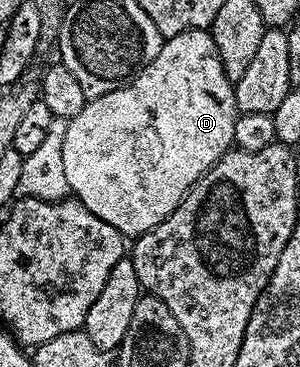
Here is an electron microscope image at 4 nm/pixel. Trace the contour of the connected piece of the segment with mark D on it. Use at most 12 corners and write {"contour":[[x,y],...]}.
{"contour":[[209,29],[68,118],[70,194],[151,231],[234,148]]}

